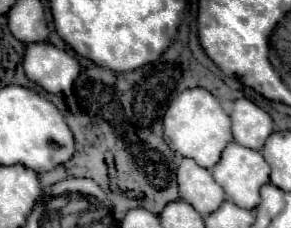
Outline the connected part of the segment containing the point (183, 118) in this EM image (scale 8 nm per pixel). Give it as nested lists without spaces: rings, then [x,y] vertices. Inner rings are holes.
[[[203,87],[185,89],[169,103],[163,117],[163,137],[175,153],[191,157],[201,163],[201,167],[209,169],[221,159],[221,151],[225,149],[225,145],[233,141],[229,115],[221,107],[221,103]]]

